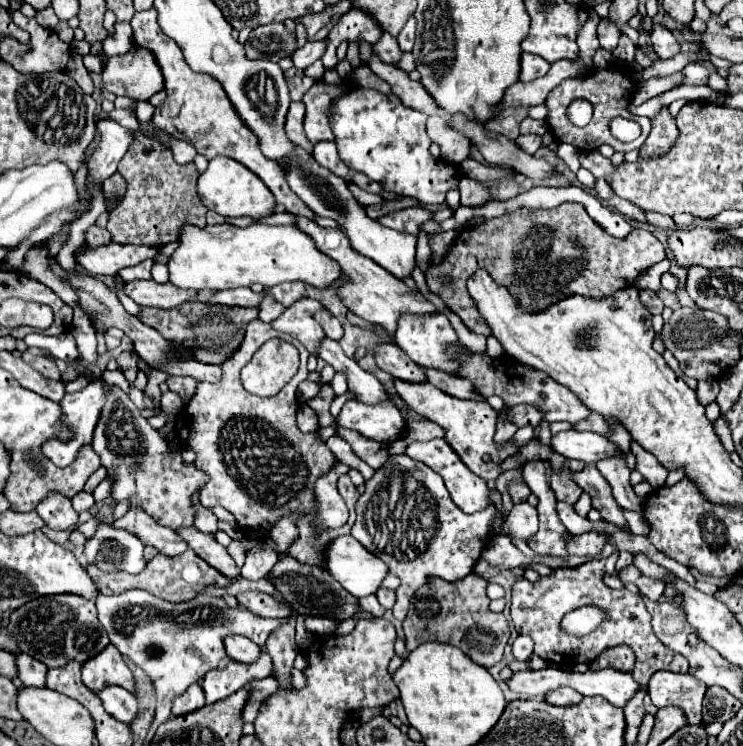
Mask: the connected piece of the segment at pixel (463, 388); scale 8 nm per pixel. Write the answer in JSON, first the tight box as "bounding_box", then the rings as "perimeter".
{"bounding_box":[426,370,484,400],"perimeter":[[[426,370],[426,376],[428,376],[428,382],[434,384],[436,388],[440,388],[442,392],[454,396],[454,398],[460,398],[460,400],[484,400],[476,388],[472,386],[470,380],[466,378],[460,378],[460,376],[450,376],[450,374],[444,374],[440,370]]]}

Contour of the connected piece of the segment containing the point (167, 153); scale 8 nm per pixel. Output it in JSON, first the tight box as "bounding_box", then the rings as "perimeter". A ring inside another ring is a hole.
{"bounding_box":[96,108,208,246],"perimeter":[[[114,108],[112,112],[100,112],[96,118],[102,118],[102,116],[108,116],[108,118],[114,118],[116,122],[120,122],[120,126],[128,128],[133,132],[135,140],[132,142],[132,146],[128,148],[128,154],[124,154],[124,158],[120,160],[120,166],[118,166],[118,172],[120,176],[126,180],[126,196],[124,200],[120,202],[118,208],[114,208],[110,212],[110,218],[108,218],[108,232],[112,234],[112,240],[116,244],[144,244],[144,246],[164,246],[168,242],[176,242],[178,236],[180,236],[180,230],[190,224],[190,226],[206,226],[206,212],[208,208],[200,202],[200,196],[196,194],[196,178],[198,178],[198,170],[194,164],[186,164],[186,166],[180,166],[174,162],[174,156],[172,156],[172,150],[164,148],[162,144],[158,142],[152,142],[150,138],[146,138],[139,132],[138,120],[136,118],[136,112],[130,112],[130,110],[118,110]]]}

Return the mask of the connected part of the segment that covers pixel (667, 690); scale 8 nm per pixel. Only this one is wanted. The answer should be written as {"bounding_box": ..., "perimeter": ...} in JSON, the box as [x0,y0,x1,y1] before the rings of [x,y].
{"bounding_box":[648,672,706,724],"perimeter":[[[656,672],[648,684],[648,694],[656,708],[678,706],[686,714],[686,724],[702,722],[702,698],[706,684],[692,674]]]}

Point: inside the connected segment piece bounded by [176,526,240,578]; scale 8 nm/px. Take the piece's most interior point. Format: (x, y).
(205, 546)

